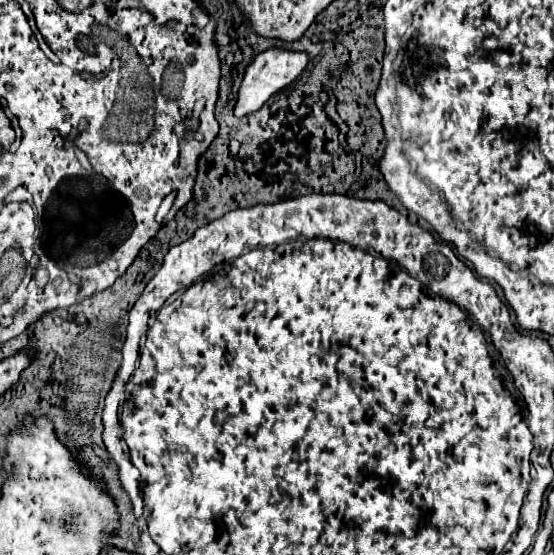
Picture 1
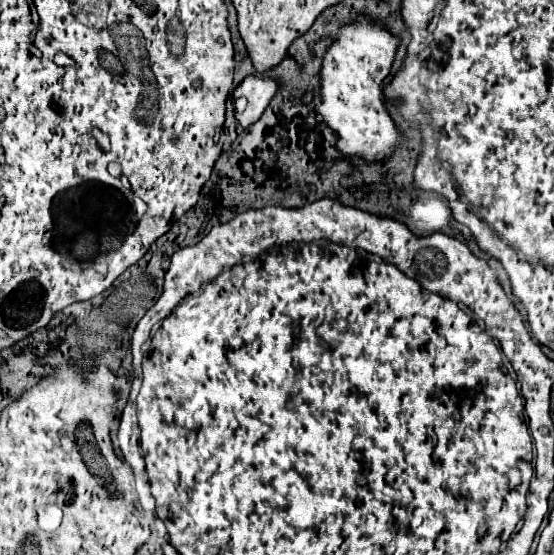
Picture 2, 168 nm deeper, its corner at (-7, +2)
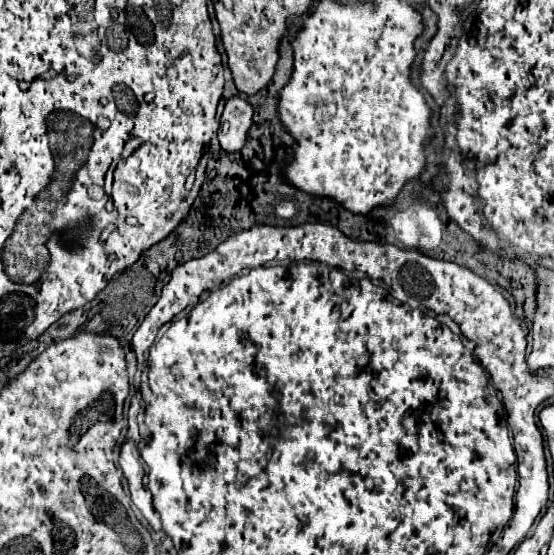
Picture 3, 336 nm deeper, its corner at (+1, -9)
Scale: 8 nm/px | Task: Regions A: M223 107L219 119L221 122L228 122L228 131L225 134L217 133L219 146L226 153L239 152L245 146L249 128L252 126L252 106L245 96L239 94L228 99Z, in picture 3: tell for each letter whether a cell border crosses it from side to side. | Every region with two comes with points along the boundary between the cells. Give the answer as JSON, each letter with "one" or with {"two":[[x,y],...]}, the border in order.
{"A":"one"}

